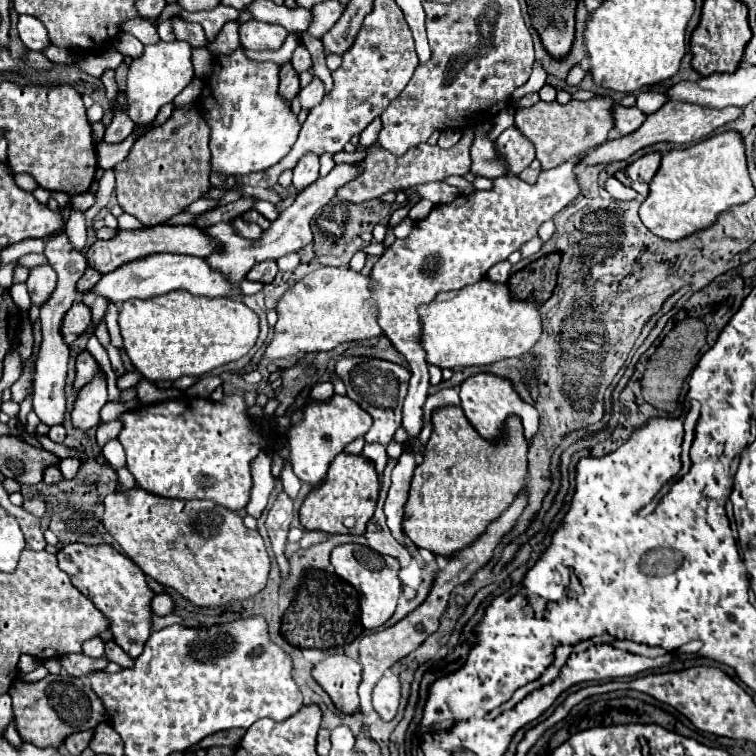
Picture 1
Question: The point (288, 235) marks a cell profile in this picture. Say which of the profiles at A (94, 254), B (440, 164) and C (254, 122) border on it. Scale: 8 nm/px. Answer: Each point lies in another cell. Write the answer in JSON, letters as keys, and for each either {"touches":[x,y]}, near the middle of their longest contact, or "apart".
{"A":{"touches":[217,242]},"B":{"touches":[350,181]},"C":"apart"}

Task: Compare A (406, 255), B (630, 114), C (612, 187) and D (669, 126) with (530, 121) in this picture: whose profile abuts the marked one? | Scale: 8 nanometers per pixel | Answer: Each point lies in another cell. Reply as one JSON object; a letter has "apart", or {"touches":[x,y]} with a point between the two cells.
{"A":{"touches":[563,163]},"B":{"touches":[612,115]},"C":"apart","D":{"touches":[595,147]}}

